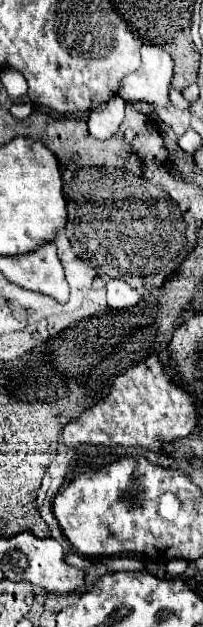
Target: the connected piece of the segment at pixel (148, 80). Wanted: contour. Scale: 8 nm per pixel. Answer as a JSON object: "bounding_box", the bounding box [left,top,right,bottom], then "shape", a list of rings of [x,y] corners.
{"bounding_box":[119,42,173,106],"shape":[[[143,42],[141,60],[141,68],[123,80],[119,96],[127,102],[145,100],[147,104],[155,106],[169,106],[169,90],[173,76],[171,56],[163,48]]]}

